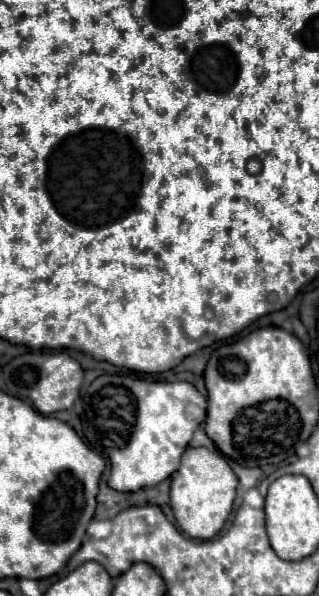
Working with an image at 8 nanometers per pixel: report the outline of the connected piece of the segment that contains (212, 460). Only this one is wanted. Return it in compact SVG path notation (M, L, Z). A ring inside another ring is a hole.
M187 448L181 456L179 470L171 476L171 508L175 512L177 524L185 534L199 540L209 540L221 532L225 526L237 490L237 476L221 454L207 448Z

